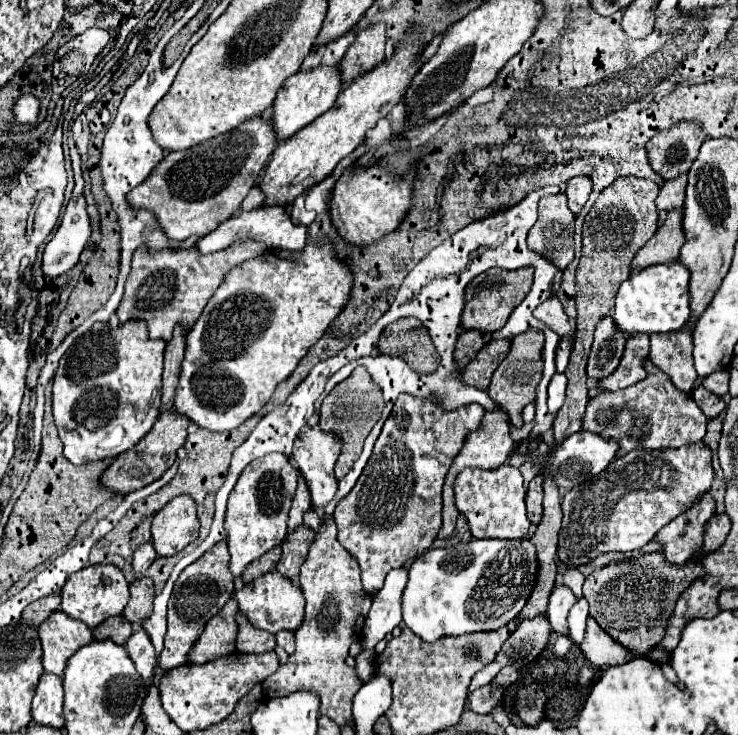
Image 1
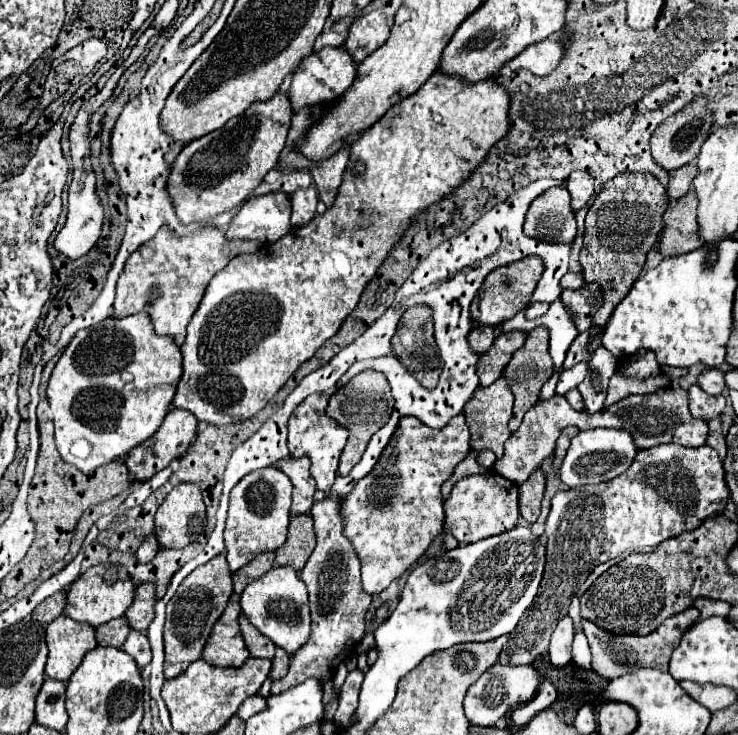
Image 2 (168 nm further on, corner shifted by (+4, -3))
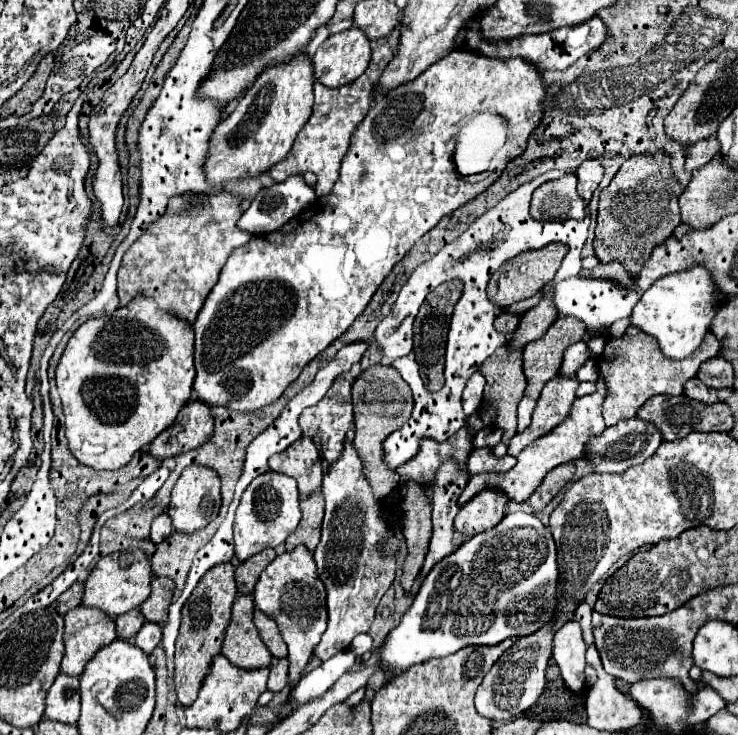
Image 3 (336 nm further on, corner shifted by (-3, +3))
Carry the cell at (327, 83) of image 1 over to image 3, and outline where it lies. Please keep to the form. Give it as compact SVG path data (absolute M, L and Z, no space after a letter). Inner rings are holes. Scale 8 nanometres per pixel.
M352 26L344 32L328 36L320 44L312 62L318 80L328 88L338 88L354 82L366 72L370 54L368 36L360 28Z

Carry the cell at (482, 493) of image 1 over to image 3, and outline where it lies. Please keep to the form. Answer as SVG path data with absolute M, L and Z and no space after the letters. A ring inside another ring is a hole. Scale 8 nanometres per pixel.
M484 490L474 496L454 518L454 528L462 534L474 536L496 526L504 518L508 498L496 490Z

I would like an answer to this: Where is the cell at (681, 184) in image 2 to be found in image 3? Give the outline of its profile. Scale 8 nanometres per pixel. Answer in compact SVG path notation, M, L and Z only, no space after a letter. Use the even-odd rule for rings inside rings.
M710 136L708 140L698 140L696 144L692 144L692 148L688 148L686 170L696 172L706 162L710 162L714 156L716 156L716 136Z

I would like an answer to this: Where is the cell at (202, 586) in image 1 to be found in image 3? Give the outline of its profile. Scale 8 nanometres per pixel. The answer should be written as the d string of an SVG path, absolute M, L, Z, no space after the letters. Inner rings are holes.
M230 562L214 566L196 586L190 600L182 610L182 626L180 636L176 640L176 656L174 656L174 688L178 694L178 704L188 706L196 700L200 684L208 674L212 664L212 656L218 656L222 650L226 626L232 616L232 602L236 598L236 582L234 582L234 566Z

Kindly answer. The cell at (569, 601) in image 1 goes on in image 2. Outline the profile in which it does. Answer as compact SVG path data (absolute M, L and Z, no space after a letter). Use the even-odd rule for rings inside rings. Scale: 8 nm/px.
M563 616L557 622L557 628L551 636L549 646L549 658L553 666L565 666L571 660L571 642L573 642L573 620L569 616Z

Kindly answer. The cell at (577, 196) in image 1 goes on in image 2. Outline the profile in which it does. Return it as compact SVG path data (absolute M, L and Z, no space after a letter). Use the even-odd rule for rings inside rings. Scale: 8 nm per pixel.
M573 172L567 178L567 190L571 194L571 208L577 212L593 196L593 178L587 172Z

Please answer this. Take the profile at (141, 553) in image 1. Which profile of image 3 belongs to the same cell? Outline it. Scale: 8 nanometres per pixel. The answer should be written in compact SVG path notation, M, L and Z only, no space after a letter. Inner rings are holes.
M160 512L154 522L152 522L152 532L150 532L150 540L152 542L162 542L164 538L168 538L172 534L172 520L166 512Z

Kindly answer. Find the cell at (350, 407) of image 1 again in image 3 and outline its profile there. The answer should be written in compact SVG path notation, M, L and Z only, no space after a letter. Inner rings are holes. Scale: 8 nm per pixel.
M374 364L356 378L352 386L352 402L354 402L354 420L356 420L354 446L360 458L364 460L364 474L370 486L374 488L374 494L378 496L378 500L384 500L384 496L388 496L388 492L392 492L392 488L396 486L392 484L392 480L396 480L396 468L382 462L384 456L382 444L394 430L400 428L400 424L404 424L404 420L408 420L414 408L414 398L410 386L404 382L404 378L398 374L396 368Z

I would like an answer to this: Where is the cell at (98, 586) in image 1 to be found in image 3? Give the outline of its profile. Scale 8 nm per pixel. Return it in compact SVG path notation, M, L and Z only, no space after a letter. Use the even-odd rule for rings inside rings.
M130 548L130 550L102 556L86 580L86 592L84 592L82 604L100 608L110 618L116 618L120 614L126 614L138 608L150 596L152 578L154 578L154 572L152 572L150 560L140 548Z

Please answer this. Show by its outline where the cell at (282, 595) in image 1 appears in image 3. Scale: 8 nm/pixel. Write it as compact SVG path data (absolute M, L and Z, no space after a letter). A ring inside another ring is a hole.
M302 544L294 548L292 552L284 552L276 556L260 574L256 588L254 588L254 604L258 610L272 616L288 644L288 682L290 688L294 688L300 678L304 676L304 670L308 662L312 660L312 650L320 642L320 636L326 630L328 612L326 612L326 588L316 572L316 562L308 548Z

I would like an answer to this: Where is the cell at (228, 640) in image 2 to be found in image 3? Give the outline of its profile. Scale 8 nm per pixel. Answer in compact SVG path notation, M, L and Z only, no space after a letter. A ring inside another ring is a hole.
M238 596L232 606L232 622L226 630L222 654L238 668L254 670L266 668L272 662L272 654L260 640L258 628L252 622L254 596Z

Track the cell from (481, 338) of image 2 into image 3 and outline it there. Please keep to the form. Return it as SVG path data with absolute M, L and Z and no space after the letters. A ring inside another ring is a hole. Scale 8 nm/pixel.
M502 312L502 314L494 320L494 326L496 326L496 330L502 332L502 334L514 334L518 322L520 322L520 314Z

